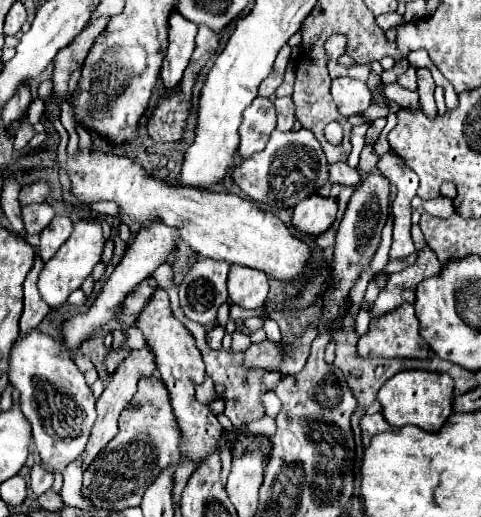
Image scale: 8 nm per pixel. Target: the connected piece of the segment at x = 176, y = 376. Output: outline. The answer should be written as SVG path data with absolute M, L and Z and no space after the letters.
M156 287L154 295L146 303L146 309L140 311L134 327L144 333L146 345L152 349L152 353L156 357L156 367L162 375L162 381L166 383L166 387L170 391L170 403L172 403L176 421L182 431L180 451L182 451L184 461L176 467L176 473L174 473L176 483L172 489L174 501L180 501L180 493L182 493L190 473L196 469L196 465L200 461L204 461L204 457L208 457L218 447L216 443L222 433L220 431L222 425L218 423L218 419L206 405L196 401L196 385L200 385L204 381L204 361L200 357L200 351L196 349L196 343L192 341L192 333L188 333L188 329L174 317L170 299L162 287Z

